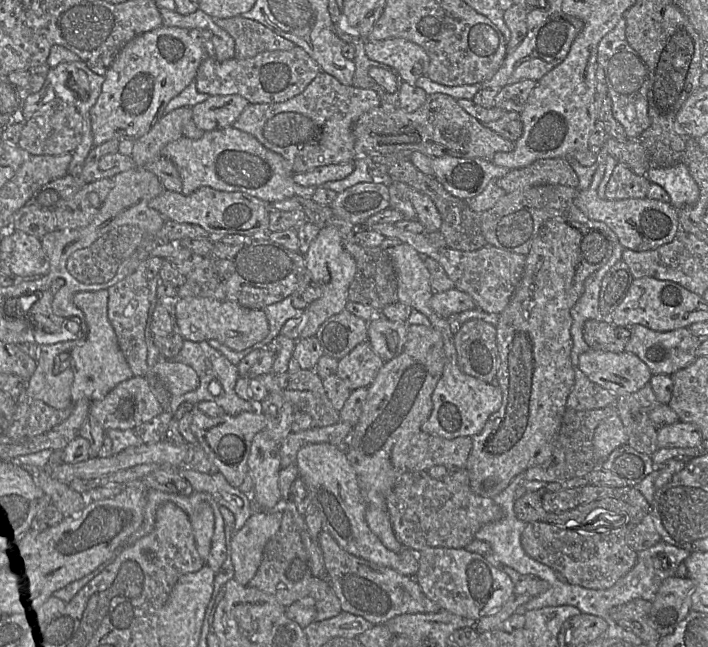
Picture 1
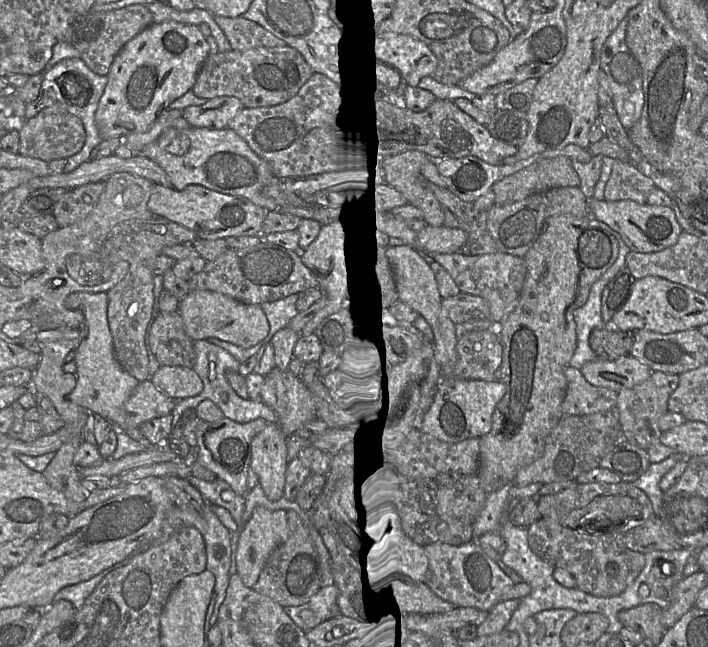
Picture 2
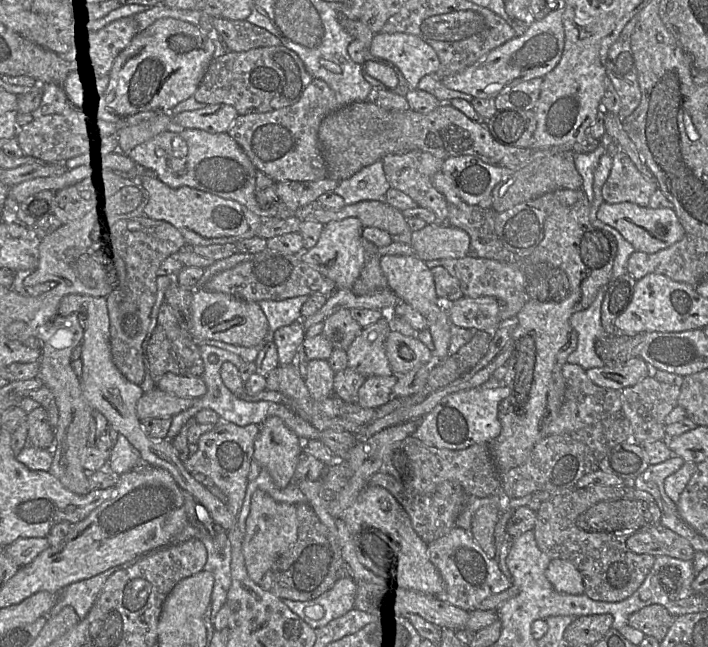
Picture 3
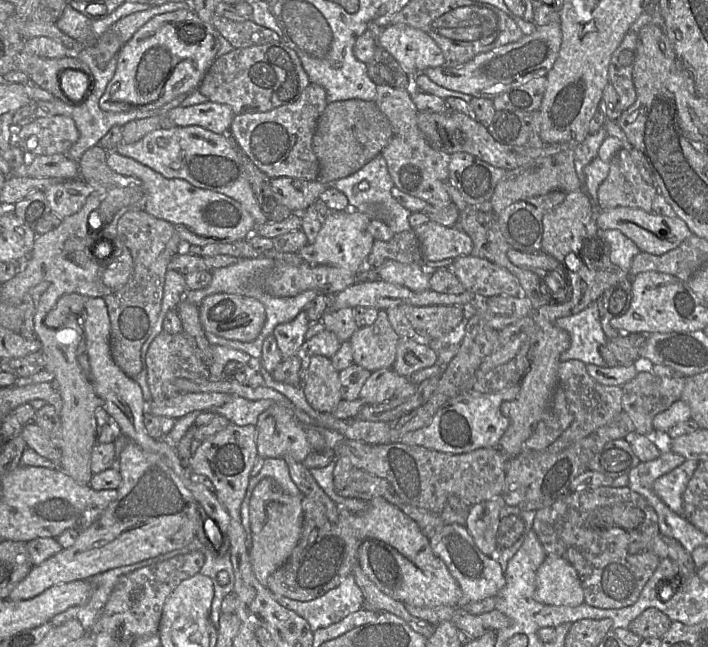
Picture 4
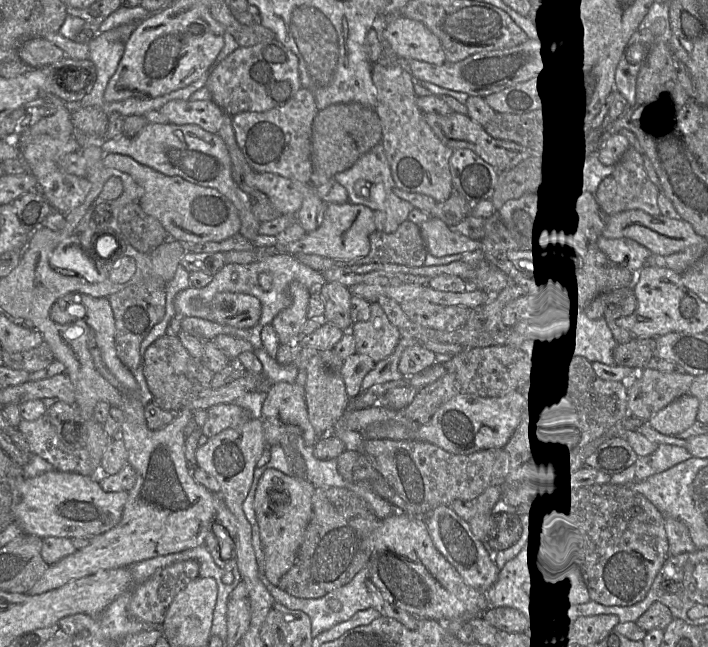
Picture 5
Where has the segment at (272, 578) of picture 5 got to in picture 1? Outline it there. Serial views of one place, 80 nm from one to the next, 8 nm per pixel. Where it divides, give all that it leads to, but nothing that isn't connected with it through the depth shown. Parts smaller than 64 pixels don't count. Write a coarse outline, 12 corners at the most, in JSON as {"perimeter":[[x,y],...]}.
{"perimeter":[[256,510],[233,536],[234,579],[247,585],[282,513]]}

